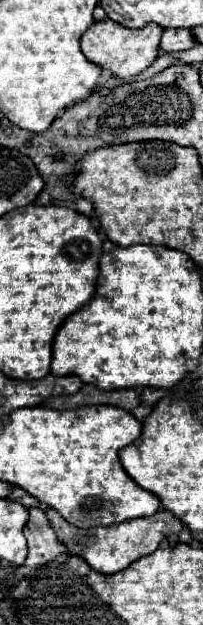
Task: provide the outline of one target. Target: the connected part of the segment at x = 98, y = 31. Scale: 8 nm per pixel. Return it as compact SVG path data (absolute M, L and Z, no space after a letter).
M104 19L90 25L90 29L80 39L80 49L84 57L94 65L108 69L114 77L130 79L154 63L154 59L160 53L160 37L162 31L158 25L146 25L142 29L124 29L122 25Z

